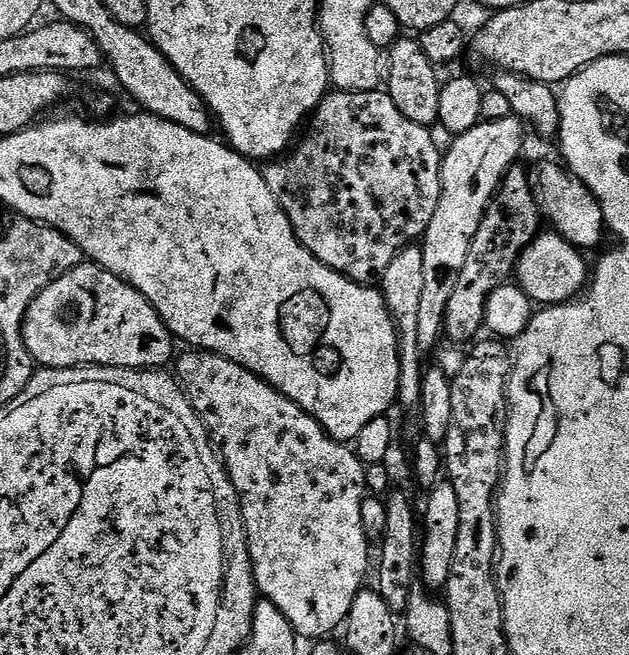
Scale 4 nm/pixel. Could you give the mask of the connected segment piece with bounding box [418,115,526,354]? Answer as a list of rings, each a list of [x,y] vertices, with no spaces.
[[[507,116],[498,122],[481,120],[466,134],[455,137],[452,145],[446,148],[440,162],[440,197],[438,210],[434,210],[434,218],[430,218],[430,226],[426,226],[422,243],[422,263],[426,265],[426,286],[422,289],[422,302],[418,306],[418,350],[421,354],[428,354],[436,348],[436,343],[444,336],[444,319],[446,305],[454,295],[454,289],[462,275],[462,266],[466,266],[466,254],[470,254],[470,242],[474,242],[474,234],[478,234],[478,226],[482,226],[482,218],[486,214],[492,197],[500,189],[504,175],[517,163],[520,151],[524,148],[524,121],[515,116]]]

